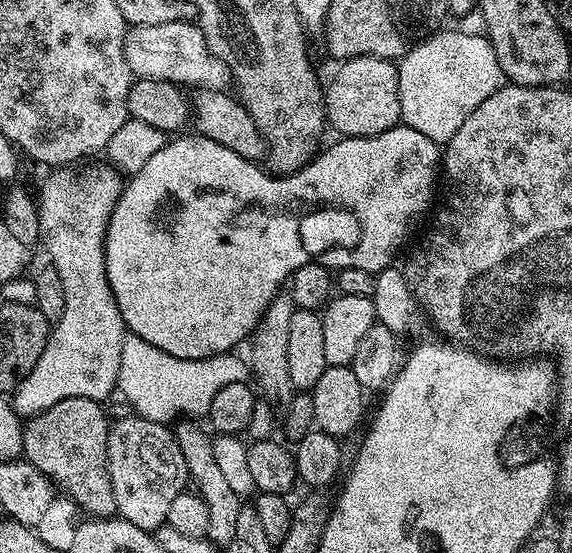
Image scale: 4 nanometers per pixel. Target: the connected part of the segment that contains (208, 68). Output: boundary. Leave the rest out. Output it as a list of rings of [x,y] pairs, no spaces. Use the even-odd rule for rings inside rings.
[[[179,19],[166,25],[131,28],[124,36],[124,56],[136,79],[170,81],[202,91],[223,91],[232,83],[230,69],[210,53],[206,37],[192,21]]]

